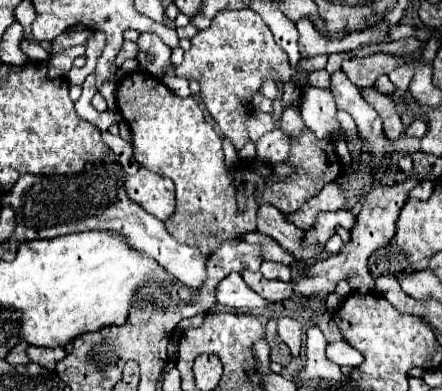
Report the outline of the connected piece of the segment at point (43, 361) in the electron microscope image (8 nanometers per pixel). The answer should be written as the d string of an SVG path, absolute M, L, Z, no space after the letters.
M29 345L27 355L33 363L39 363L39 365L53 371L57 361L61 361L65 357L65 349L63 347L35 347L35 345Z

